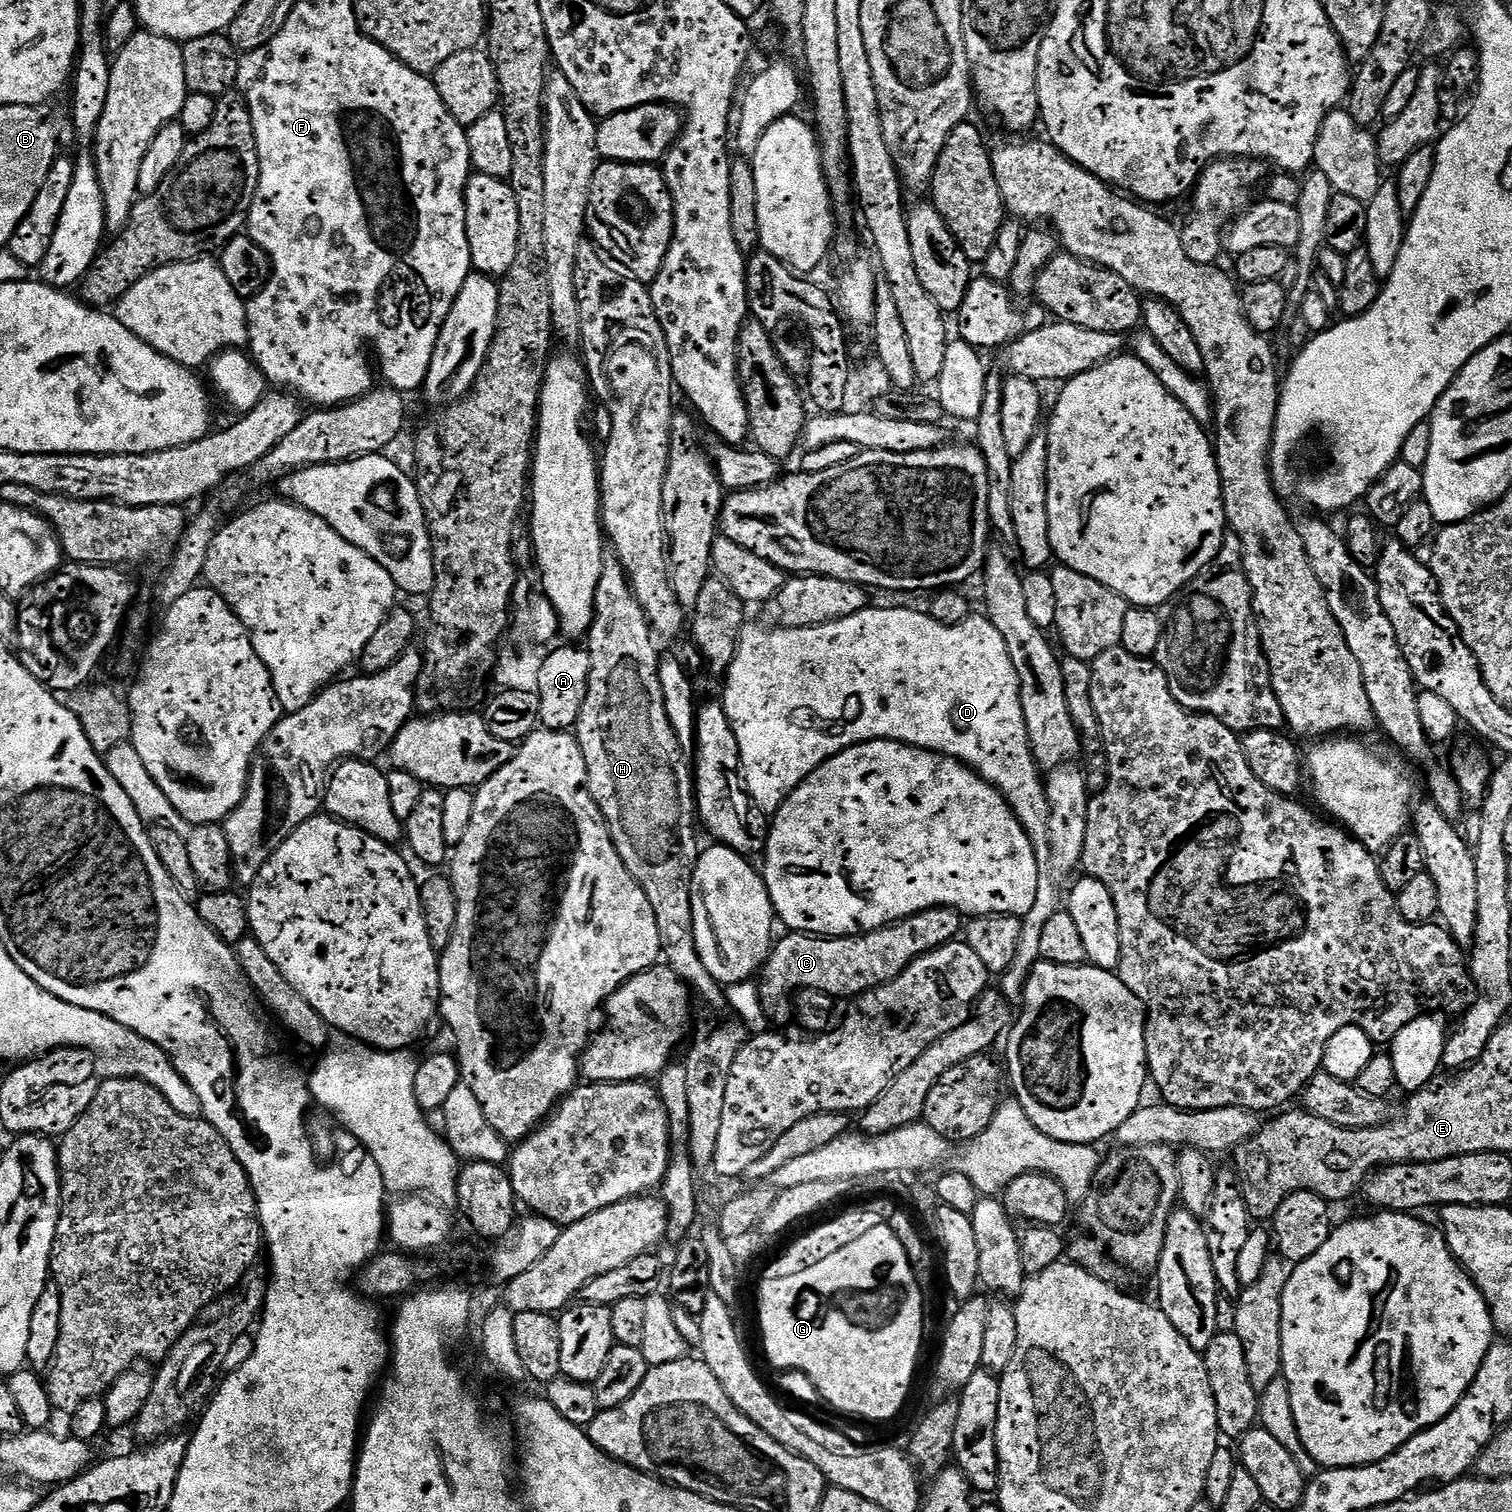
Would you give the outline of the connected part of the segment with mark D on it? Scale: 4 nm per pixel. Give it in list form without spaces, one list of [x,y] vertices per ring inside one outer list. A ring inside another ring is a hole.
[[[863,608],[858,614],[850,614],[841,620],[829,624],[819,624],[809,628],[781,628],[776,632],[767,632],[758,625],[749,623],[740,635],[739,648],[732,660],[726,675],[723,677],[724,697],[722,703],[732,723],[734,734],[740,747],[740,766],[742,779],[746,785],[748,797],[758,810],[766,814],[775,814],[784,805],[784,799],[793,792],[800,783],[818,766],[822,766],[832,756],[837,756],[844,748],[852,748],[855,744],[864,744],[868,740],[896,740],[899,744],[909,744],[911,748],[926,748],[930,752],[939,752],[941,756],[953,756],[955,760],[969,765],[1000,791],[1012,812],[1020,819],[1020,825],[1032,843],[1036,852],[1036,861],[1042,866],[1048,864],[1050,846],[1048,845],[1048,823],[1050,822],[1050,806],[1044,789],[1046,780],[1041,768],[1032,756],[1032,747],[1028,741],[1026,718],[1022,710],[1020,697],[1020,679],[1014,670],[1014,662],[1010,658],[1010,650],[1002,638],[1002,634],[992,625],[987,615],[970,614],[961,624],[943,624],[929,616],[927,611],[916,608]]]

